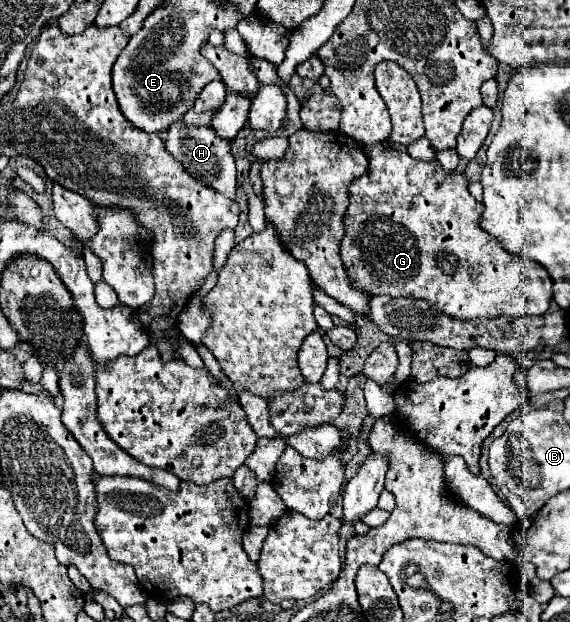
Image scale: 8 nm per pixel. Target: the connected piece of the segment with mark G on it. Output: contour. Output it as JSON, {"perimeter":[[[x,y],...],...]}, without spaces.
{"perimeter":[[[378,142],[372,146],[364,146],[364,152],[368,156],[368,170],[364,176],[356,178],[350,186],[348,186],[348,194],[350,194],[350,206],[346,210],[346,218],[344,218],[344,240],[342,240],[342,248],[340,248],[340,256],[342,262],[346,266],[346,272],[350,276],[352,286],[356,286],[358,290],[364,290],[370,296],[376,294],[386,294],[392,298],[398,296],[410,296],[410,298],[424,298],[430,304],[434,304],[436,308],[440,308],[444,314],[458,318],[458,320],[476,320],[476,318],[498,318],[498,316],[540,316],[550,308],[550,298],[552,298],[552,280],[548,276],[546,270],[542,270],[540,264],[536,262],[528,262],[524,258],[516,258],[514,254],[510,254],[508,250],[502,248],[500,242],[496,242],[492,236],[488,236],[478,222],[478,216],[482,214],[482,204],[478,200],[474,200],[468,192],[468,180],[464,174],[454,172],[446,172],[442,170],[442,166],[438,162],[422,162],[422,160],[414,160],[410,158],[406,152],[400,150],[384,150],[384,146],[380,146]]]}

